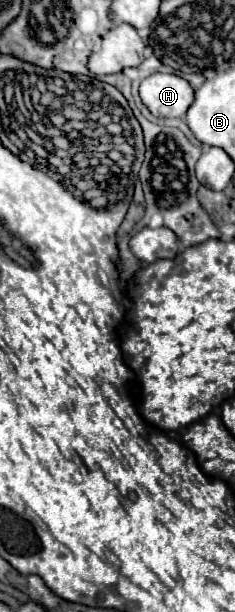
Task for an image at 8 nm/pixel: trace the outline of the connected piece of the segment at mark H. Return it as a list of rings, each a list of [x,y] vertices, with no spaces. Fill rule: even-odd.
[[[152,74],[140,84],[140,98],[158,118],[182,118],[192,104],[194,88],[174,74]]]

